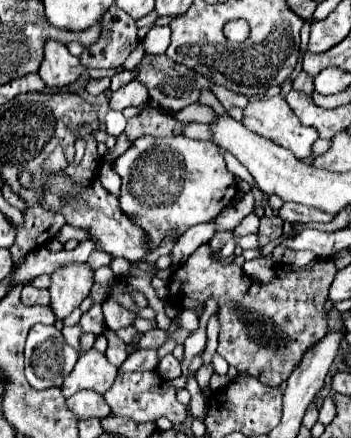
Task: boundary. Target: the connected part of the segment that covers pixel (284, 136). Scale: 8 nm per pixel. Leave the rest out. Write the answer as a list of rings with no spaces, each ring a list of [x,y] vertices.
[[[276,95],[272,99],[252,99],[248,107],[244,109],[244,125],[254,131],[260,137],[266,137],[274,141],[276,145],[282,145],[284,149],[290,149],[298,159],[308,159],[312,157],[312,145],[318,139],[318,133],[314,127],[306,127],[300,123],[298,115],[292,111],[292,107],[284,101],[284,97]]]

